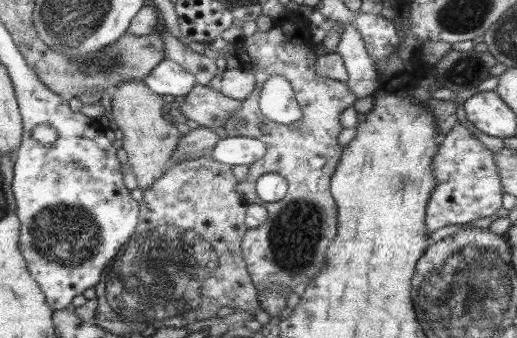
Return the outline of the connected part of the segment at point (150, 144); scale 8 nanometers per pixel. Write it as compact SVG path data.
M142 80L124 81L117 87L111 87L106 95L110 99L107 106L108 117L112 128L118 128L122 133L120 147L127 154L125 157L137 181L137 188L142 191L148 189L172 165L172 156L184 129L173 121L163 119L161 96L153 93Z

